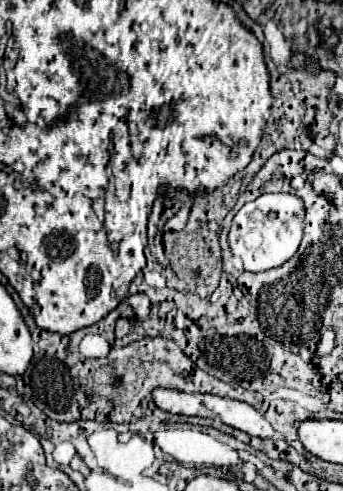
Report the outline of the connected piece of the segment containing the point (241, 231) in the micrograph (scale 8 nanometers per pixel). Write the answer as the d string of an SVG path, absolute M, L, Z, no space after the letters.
M263 193L255 201L249 201L239 209L239 213L235 215L235 219L231 223L227 241L229 241L233 255L237 259L241 259L243 269L257 273L257 271L267 271L267 269L279 267L285 261L289 261L299 249L299 243L303 237L303 227L305 227L305 207L303 207L303 201L295 193Z

